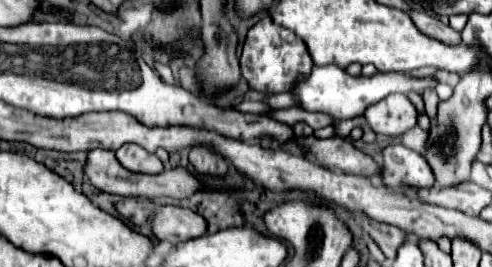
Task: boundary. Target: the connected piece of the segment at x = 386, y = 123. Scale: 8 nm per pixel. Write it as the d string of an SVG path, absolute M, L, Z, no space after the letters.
M390 94L366 108L364 118L376 134L390 138L402 136L416 126L416 108L404 94Z

